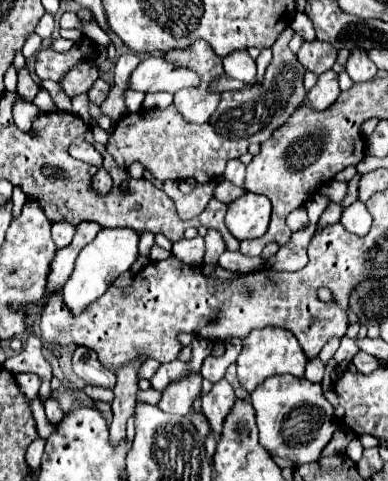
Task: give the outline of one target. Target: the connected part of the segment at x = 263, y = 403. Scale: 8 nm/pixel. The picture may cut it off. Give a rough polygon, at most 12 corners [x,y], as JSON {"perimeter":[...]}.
{"perimeter":[[269,377],[251,393],[259,445],[317,461],[337,429],[321,385]]}

